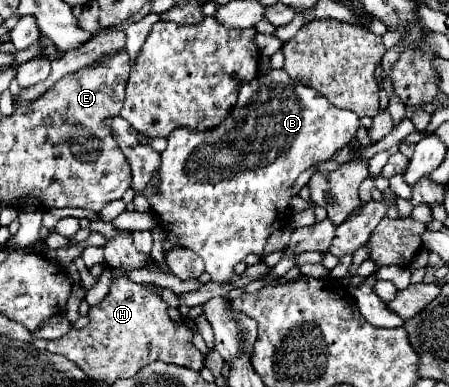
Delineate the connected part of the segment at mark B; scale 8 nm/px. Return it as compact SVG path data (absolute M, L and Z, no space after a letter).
M284 69L270 71L242 85L234 113L216 129L206 133L174 129L174 133L170 133L168 147L162 153L160 193L146 193L146 199L160 225L168 233L178 235L184 247L204 259L206 273L210 273L212 281L226 283L234 277L236 263L248 253L256 253L262 259L268 237L276 229L286 227L290 217L288 201L292 199L290 189L296 177L312 165L332 159L336 151L356 137L358 127L360 119L356 113L330 105L330 101L310 87L296 85Z

